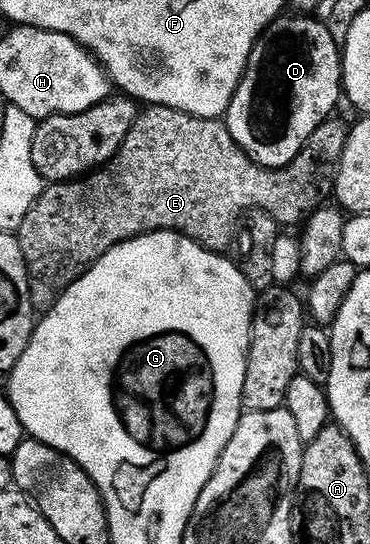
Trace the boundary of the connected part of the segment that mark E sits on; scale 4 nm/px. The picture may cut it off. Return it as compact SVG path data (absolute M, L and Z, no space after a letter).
M152 104L143 107L139 111L138 116L132 122L132 126L128 130L128 134L124 134L124 142L120 142L120 146L116 150L116 154L112 154L110 160L105 160L103 164L97 168L80 176L75 176L69 180L59 180L50 182L43 187L42 193L36 198L36 202L32 202L32 206L28 210L28 214L24 214L24 218L20 222L20 226L16 229L16 235L20 242L20 250L24 254L24 266L28 274L28 294L30 301L35 310L45 310L51 308L58 300L60 293L75 280L77 276L81 276L91 264L95 264L100 257L106 253L109 248L116 246L121 240L130 240L134 236L142 236L146 232L179 232L181 236L192 238L200 246L204 246L213 252L222 252L231 247L236 231L236 225L239 216L243 212L251 208L259 208L268 214L272 214L272 218L280 226L286 224L301 225L306 217L323 203L325 196L329 197L334 190L334 174L338 167L338 159L344 150L344 142L350 133L350 124L342 121L338 114L331 115L324 122L320 122L320 126L316 126L316 130L312 130L312 134L304 142L304 146L296 154L296 158L292 158L292 162L288 162L279 168L266 168L263 164L258 164L246 153L238 143L232 138L232 134L226 129L225 123L221 119L212 116L197 116L191 112L185 112L179 108L172 106L164 106L163 104Z

